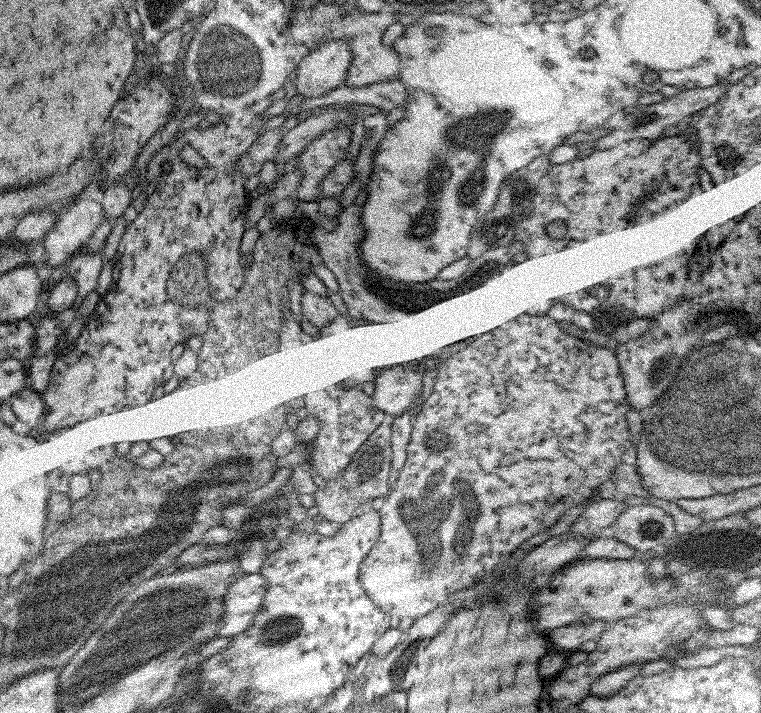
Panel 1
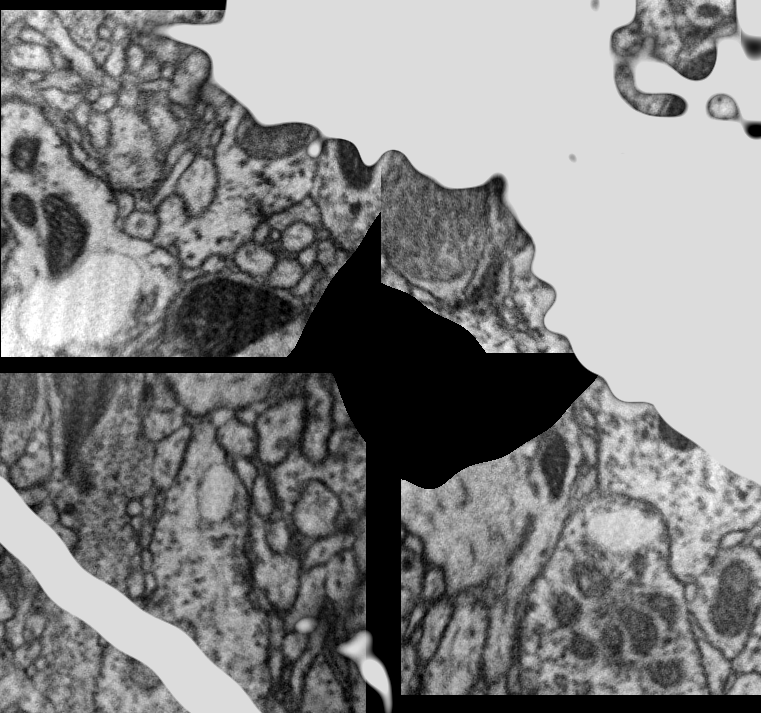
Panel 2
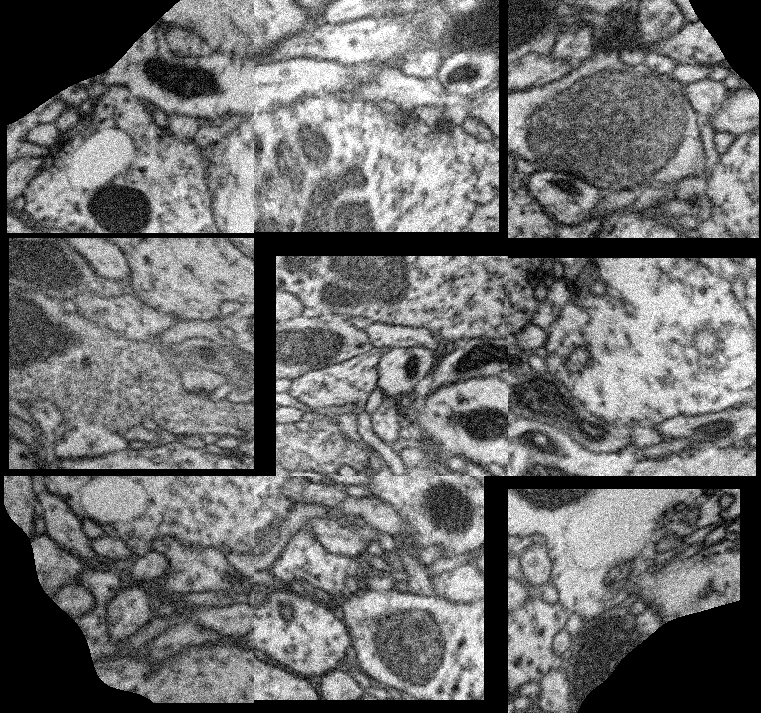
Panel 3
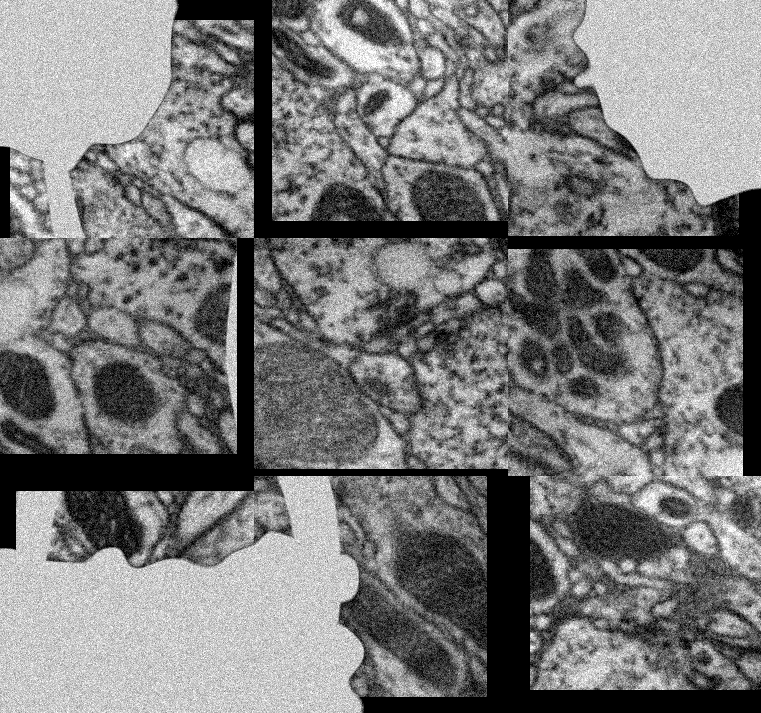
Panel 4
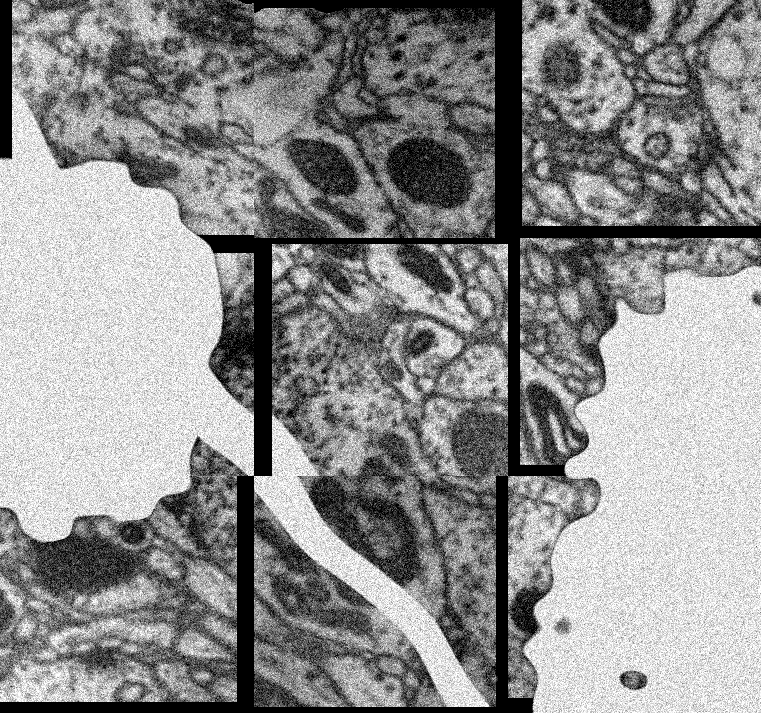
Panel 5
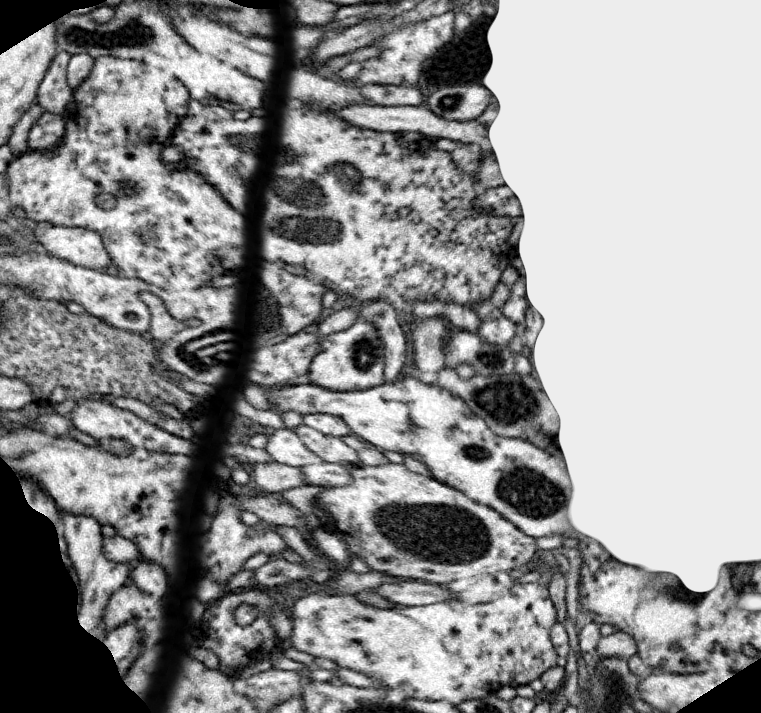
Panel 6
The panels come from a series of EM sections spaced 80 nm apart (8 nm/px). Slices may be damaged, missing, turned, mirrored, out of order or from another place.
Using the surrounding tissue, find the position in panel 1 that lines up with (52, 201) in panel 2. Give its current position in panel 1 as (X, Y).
(429, 178)

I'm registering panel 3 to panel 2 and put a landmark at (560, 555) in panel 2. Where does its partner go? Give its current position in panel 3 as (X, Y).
(276, 126)

